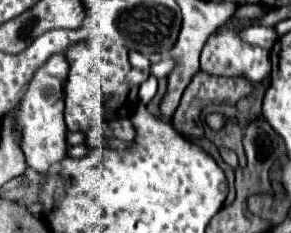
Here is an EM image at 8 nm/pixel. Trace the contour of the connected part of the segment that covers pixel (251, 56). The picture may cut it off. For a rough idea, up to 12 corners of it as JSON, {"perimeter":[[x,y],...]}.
{"perimeter":[[238,29],[210,35],[200,69],[262,81],[270,53],[242,43]]}

